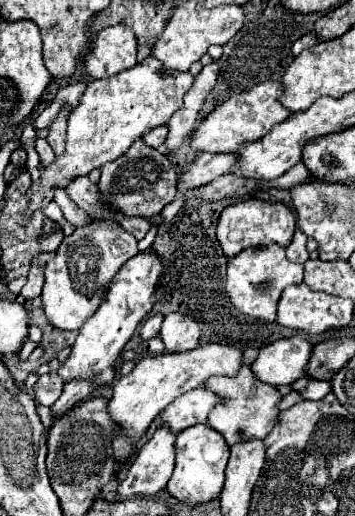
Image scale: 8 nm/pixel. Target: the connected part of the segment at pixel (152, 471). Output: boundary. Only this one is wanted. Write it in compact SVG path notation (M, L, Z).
M168 427L156 429L154 437L136 453L128 479L120 481L118 485L118 495L134 499L152 497L162 491L174 471L174 441L176 437L168 431Z

